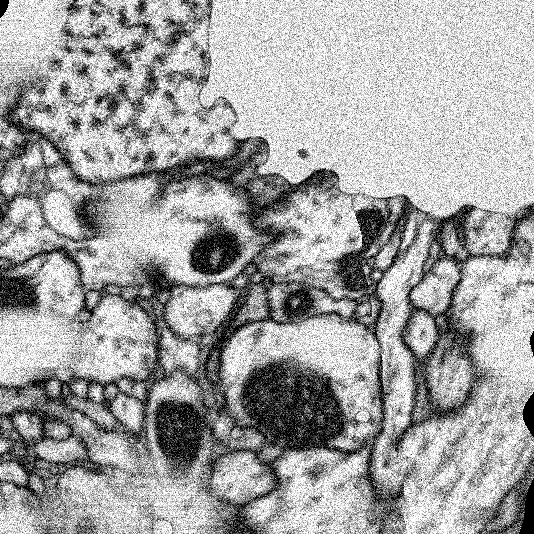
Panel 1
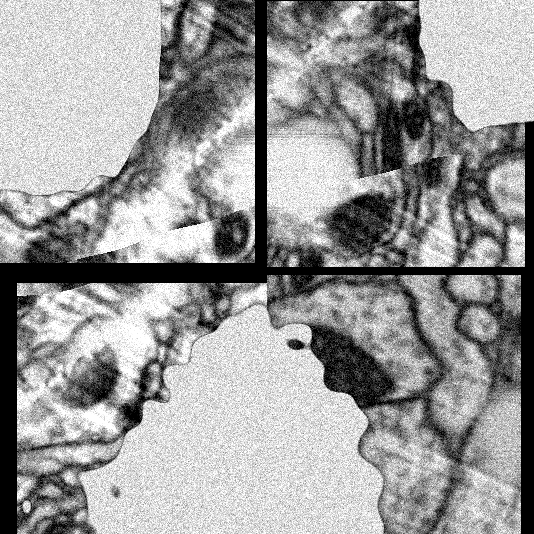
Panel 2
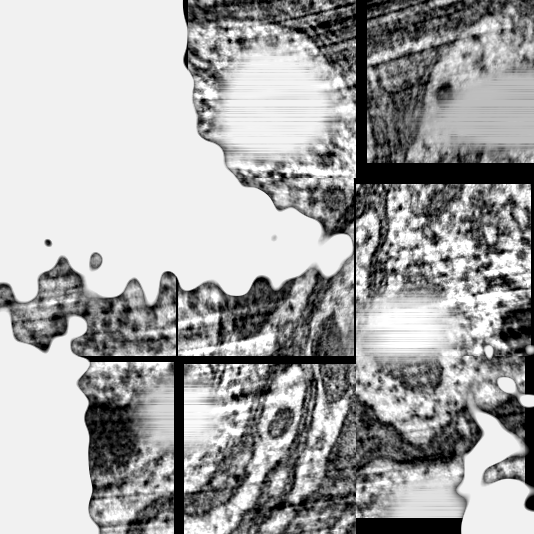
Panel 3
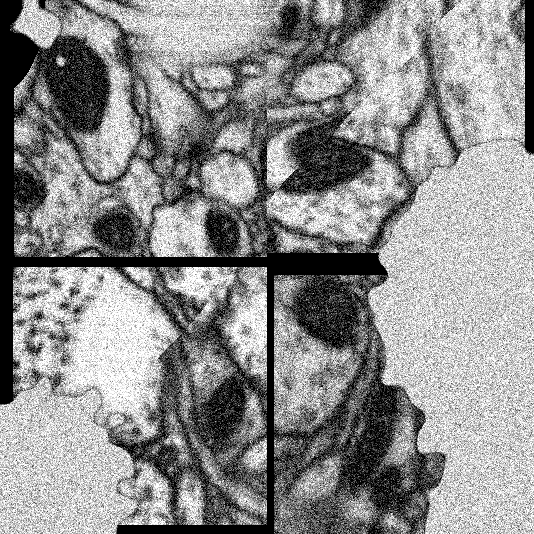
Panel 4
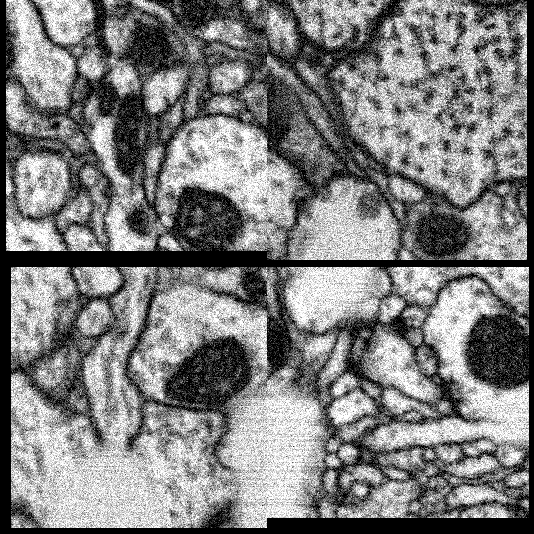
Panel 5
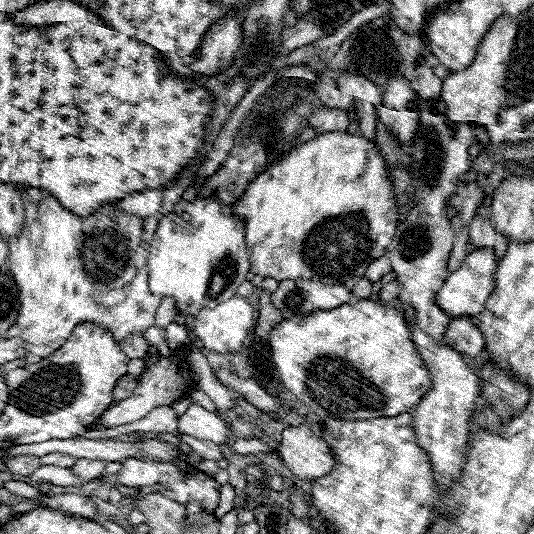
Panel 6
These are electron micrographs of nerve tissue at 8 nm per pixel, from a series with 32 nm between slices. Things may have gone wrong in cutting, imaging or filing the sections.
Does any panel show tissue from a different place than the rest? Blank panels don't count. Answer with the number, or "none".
3

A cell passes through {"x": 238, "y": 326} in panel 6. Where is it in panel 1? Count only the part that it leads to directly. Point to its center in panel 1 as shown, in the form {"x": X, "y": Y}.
{"x": 193, "y": 311}

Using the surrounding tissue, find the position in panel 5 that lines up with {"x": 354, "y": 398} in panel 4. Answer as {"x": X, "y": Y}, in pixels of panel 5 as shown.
{"x": 156, "y": 154}

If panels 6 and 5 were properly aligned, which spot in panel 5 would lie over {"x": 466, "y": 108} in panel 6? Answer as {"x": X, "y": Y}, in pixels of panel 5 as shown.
{"x": 54, "y": 90}

